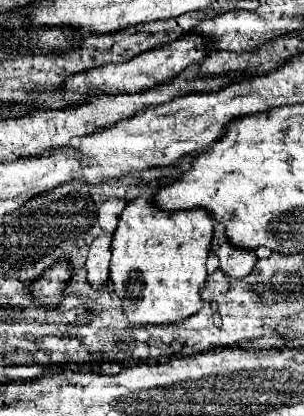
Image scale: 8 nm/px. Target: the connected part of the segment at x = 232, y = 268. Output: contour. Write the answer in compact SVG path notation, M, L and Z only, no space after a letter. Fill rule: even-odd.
M215 225L211 249L219 257L219 269L229 277L243 279L247 273L251 273L251 269L257 261L257 255L253 249L251 251L237 249L235 245L229 245L229 239L225 237L225 229L221 229L221 225Z

